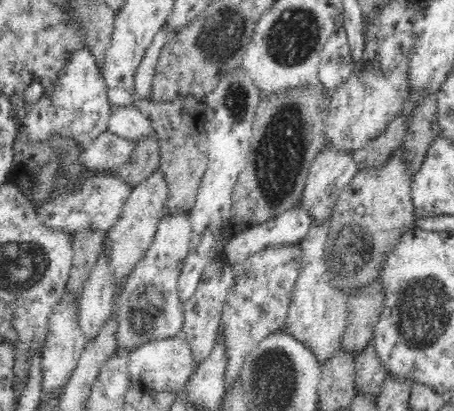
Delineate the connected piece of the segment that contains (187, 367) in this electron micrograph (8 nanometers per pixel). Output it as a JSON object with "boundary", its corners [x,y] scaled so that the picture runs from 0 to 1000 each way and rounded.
{"boundary":[[[394,815],[337,827],[295,844],[295,852],[284,856],[280,888],[289,942],[297,944],[308,959],[317,959],[344,951],[388,956],[396,946],[405,946],[438,886],[441,881],[427,876],[423,866],[414,830],[401,815]]]}

